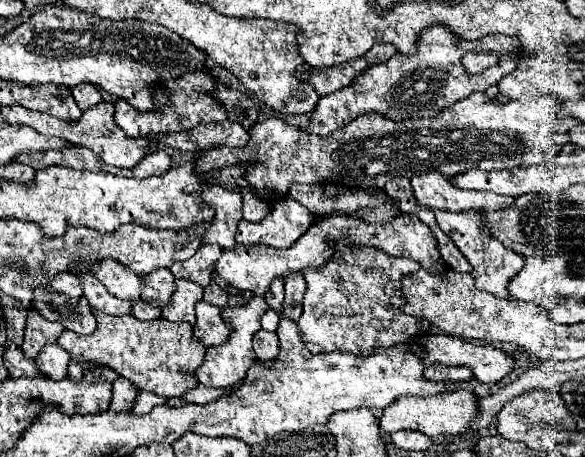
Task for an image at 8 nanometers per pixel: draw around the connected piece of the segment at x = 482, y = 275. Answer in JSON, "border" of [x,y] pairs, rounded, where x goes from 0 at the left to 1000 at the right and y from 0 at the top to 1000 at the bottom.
{"border":[[[744,462],[744,479],[750,488],[750,497],[778,527],[778,536],[785,540],[785,549],[795,558],[795,567],[805,575],[809,593],[809,615],[812,628],[822,637],[836,637],[856,654],[877,654],[867,637],[867,619],[877,602],[884,602],[894,584],[894,562],[877,554],[874,545],[867,545],[860,532],[853,532],[850,523],[836,519],[826,501],[826,479],[822,479],[826,462],[798,462],[798,466],[764,466],[764,462]]]}

